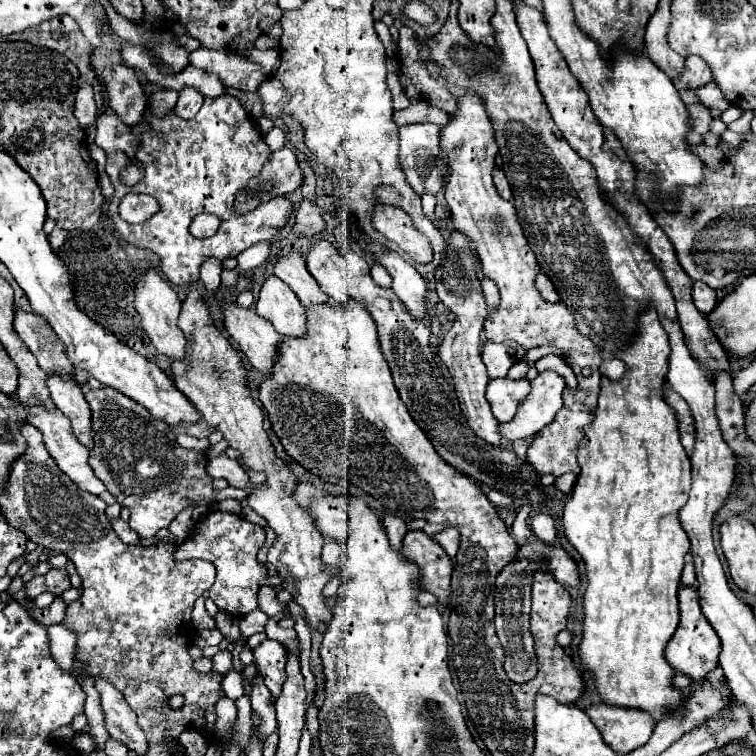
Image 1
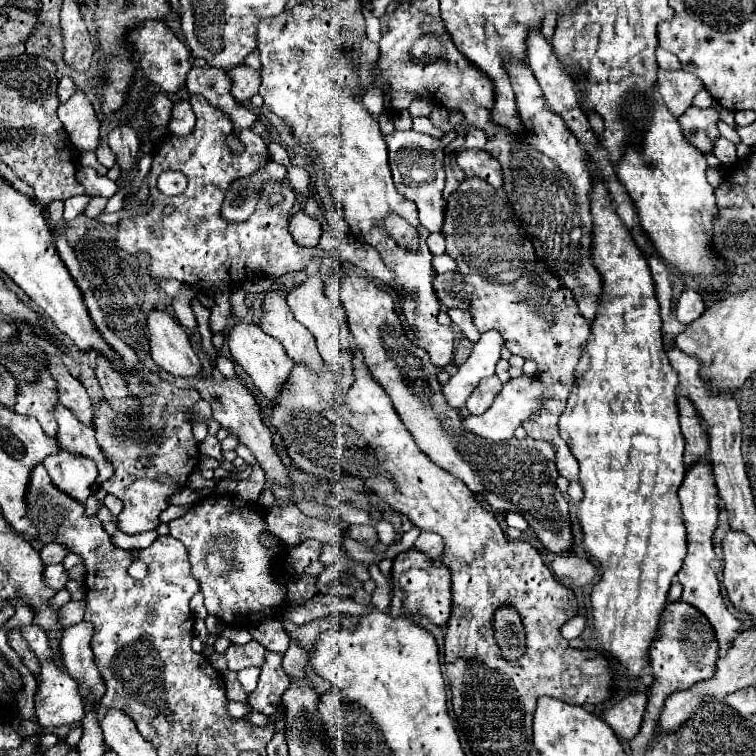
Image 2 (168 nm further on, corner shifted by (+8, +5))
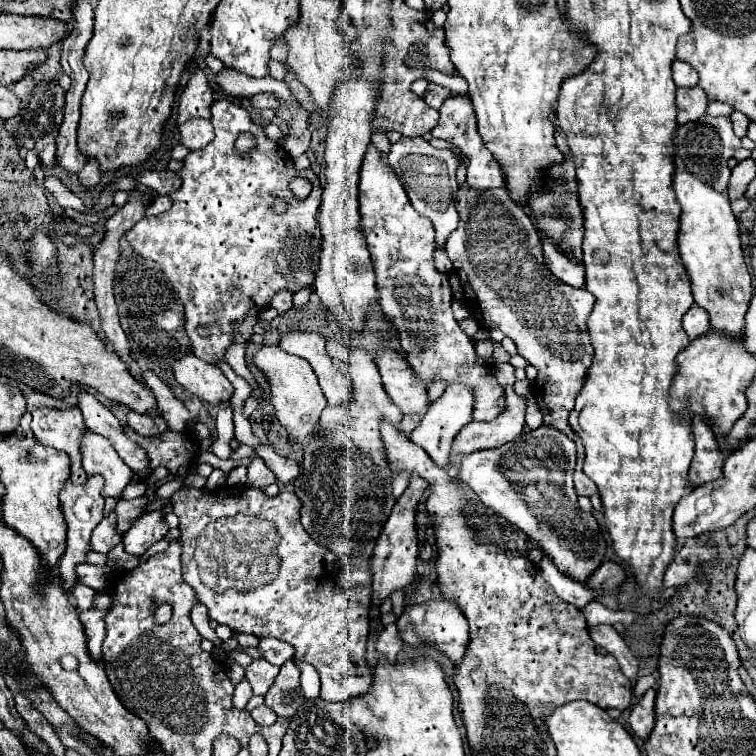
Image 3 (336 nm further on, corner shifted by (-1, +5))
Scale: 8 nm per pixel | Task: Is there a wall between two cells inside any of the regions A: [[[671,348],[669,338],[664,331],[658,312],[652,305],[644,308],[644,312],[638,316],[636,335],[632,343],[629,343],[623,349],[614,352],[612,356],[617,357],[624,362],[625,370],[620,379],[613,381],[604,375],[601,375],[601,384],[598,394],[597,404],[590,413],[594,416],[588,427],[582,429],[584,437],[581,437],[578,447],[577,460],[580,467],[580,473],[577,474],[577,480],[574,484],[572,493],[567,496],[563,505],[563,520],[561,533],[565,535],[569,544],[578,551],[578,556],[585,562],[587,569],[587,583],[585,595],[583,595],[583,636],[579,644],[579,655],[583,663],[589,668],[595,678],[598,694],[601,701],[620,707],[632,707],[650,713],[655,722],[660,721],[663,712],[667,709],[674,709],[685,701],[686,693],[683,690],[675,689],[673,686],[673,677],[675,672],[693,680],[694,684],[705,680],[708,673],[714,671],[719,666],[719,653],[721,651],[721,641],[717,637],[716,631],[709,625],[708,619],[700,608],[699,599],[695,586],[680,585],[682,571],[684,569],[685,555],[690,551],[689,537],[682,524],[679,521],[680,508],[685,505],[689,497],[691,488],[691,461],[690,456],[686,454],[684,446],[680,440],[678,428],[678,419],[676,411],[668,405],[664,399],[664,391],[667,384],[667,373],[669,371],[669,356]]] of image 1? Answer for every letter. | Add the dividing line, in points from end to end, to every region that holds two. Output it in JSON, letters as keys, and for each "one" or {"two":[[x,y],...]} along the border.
{"A":{"two":[[680,585],[676,594],[678,623],[672,636],[663,648],[663,656],[674,672]]}}

